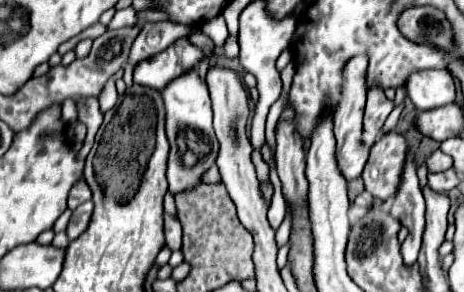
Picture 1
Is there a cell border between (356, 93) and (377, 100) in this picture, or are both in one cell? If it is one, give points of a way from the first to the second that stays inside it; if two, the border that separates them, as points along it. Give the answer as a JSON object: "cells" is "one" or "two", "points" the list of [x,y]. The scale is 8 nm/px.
{"cells":"two","points":[[369,87],[365,115],[363,115],[363,124],[361,134],[359,135],[360,142],[364,146],[369,147]]}

